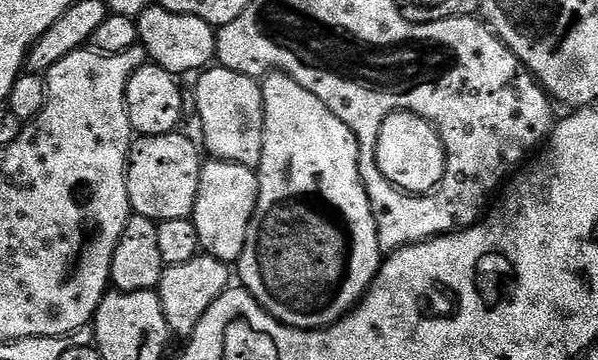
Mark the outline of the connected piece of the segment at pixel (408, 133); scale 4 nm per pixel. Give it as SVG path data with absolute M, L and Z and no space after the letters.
M390 112L388 118L384 118L378 135L376 158L378 168L384 174L384 178L388 178L388 182L392 182L398 188L403 188L408 194L433 193L434 187L446 173L446 151L434 125L429 120L420 118L411 112Z

